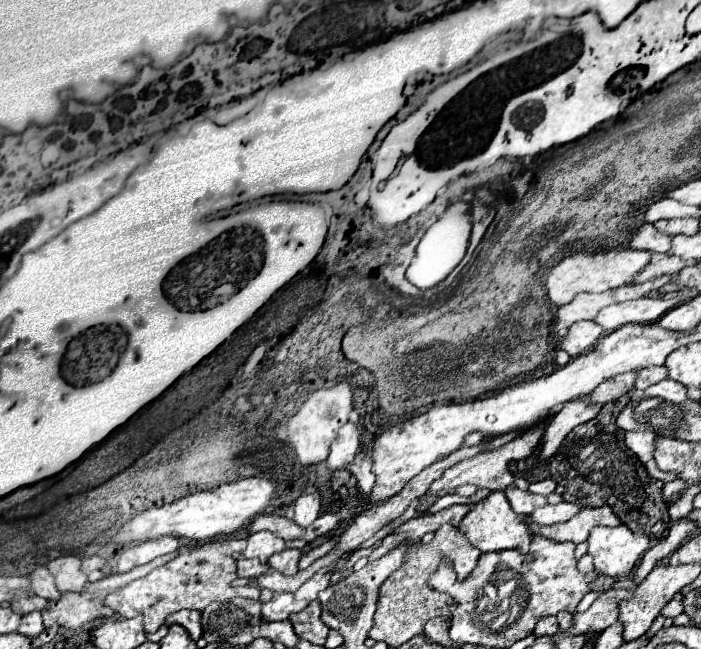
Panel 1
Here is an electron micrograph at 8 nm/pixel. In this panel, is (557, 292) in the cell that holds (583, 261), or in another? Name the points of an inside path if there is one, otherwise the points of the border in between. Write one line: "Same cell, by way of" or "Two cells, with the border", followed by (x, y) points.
Same cell, by way of (574, 276)

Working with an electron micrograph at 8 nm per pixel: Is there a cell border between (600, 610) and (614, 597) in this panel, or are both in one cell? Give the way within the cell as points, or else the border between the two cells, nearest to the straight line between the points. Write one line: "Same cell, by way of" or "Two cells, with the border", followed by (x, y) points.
Same cell, by way of (606, 604)

